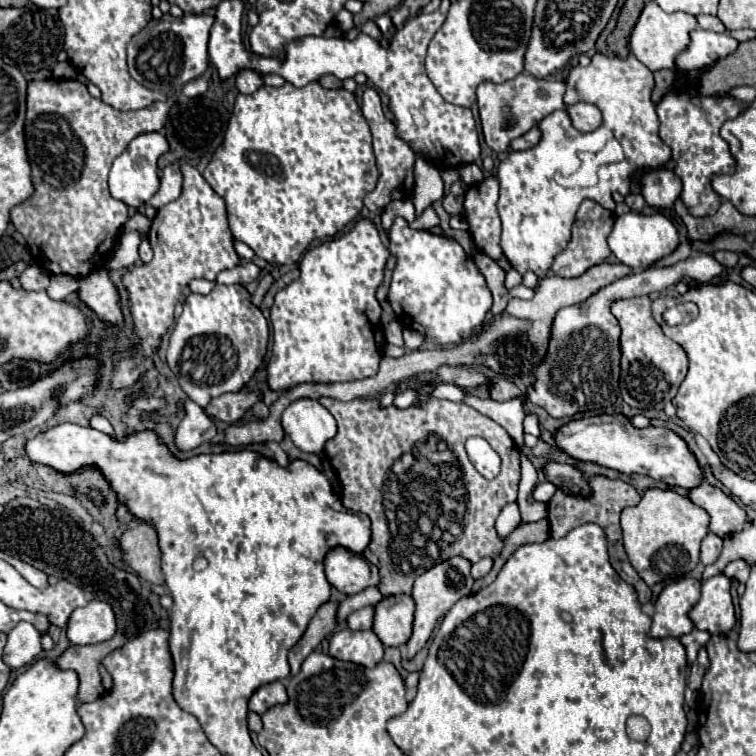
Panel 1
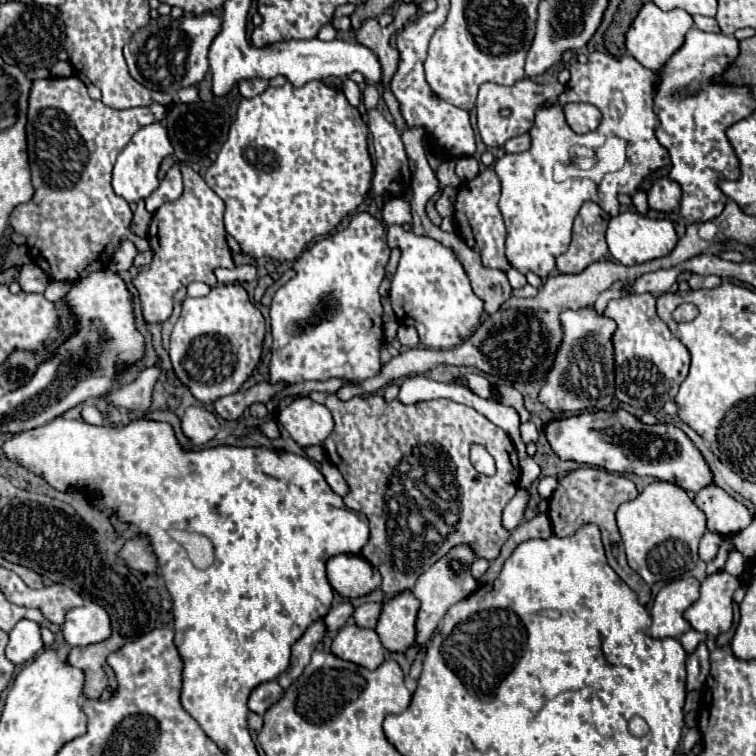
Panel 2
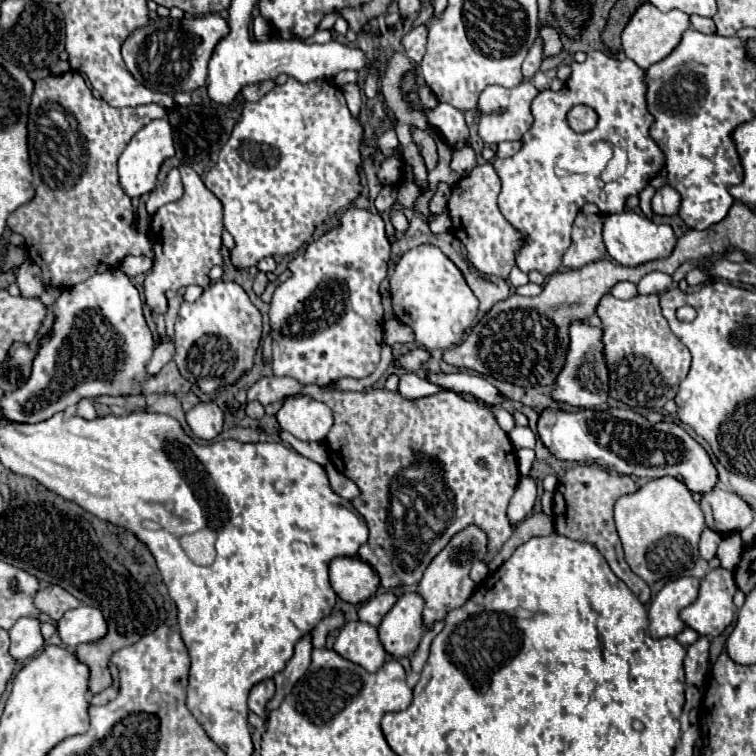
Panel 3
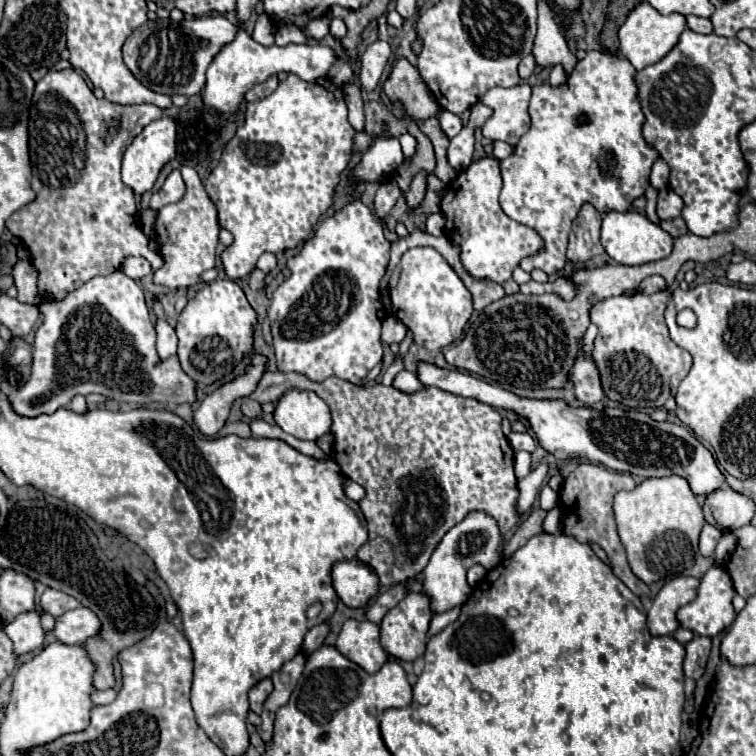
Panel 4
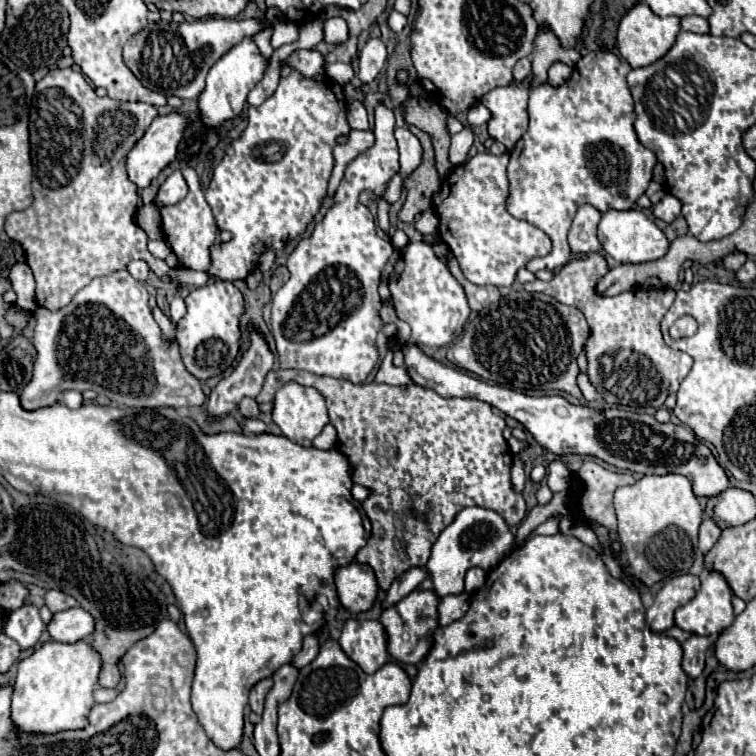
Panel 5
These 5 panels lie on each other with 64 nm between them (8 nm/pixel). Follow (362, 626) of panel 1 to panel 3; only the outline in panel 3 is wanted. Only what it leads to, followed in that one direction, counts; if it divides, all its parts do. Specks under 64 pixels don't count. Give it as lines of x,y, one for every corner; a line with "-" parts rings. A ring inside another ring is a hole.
392,590
384,592
384,594
378,594
378,596
370,598
366,604
362,604
362,608
358,610
358,618
362,622
378,626
382,622
384,614
396,604
396,600
398,600
398,596

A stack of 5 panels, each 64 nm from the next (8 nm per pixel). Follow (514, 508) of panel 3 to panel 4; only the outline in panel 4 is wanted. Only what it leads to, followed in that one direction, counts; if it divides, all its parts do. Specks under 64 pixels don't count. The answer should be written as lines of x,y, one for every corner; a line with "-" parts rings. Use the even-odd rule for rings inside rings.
538,464
538,468
534,468
526,478
522,478
522,480
518,482
518,490
520,490
518,510
520,510
522,514
524,514
524,512
532,506
532,502
536,500
538,490
540,490
540,486
544,484
546,476
548,476
548,466
546,466
546,464

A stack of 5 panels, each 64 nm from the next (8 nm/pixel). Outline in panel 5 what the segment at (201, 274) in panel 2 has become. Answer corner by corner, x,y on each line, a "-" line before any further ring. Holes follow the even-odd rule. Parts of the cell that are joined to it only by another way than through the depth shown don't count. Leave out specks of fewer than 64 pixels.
184,168
182,174
188,182
190,192
178,204
162,208
164,236
166,236
166,242
170,244
172,252
178,256
182,266
186,266
190,270
206,270
208,262
210,262
208,248
214,244
214,238
216,238
216,222
214,222
214,216
212,216
212,210
210,210
208,202
204,200
204,192
200,188
200,182
198,182
198,176
196,176
194,168

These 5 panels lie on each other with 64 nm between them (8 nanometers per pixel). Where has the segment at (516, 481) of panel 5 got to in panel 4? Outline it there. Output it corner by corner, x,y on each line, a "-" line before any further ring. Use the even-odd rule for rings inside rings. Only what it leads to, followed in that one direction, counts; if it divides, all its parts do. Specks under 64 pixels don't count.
518,452
514,456
514,472
518,480
522,480
530,472
530,452

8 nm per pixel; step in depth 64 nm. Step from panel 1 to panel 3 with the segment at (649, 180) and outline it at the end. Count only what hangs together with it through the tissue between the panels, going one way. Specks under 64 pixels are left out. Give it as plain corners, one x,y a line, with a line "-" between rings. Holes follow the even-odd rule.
664,184
656,190
656,196
652,198
652,208
660,216
674,216
680,210
680,194
676,194
672,186

